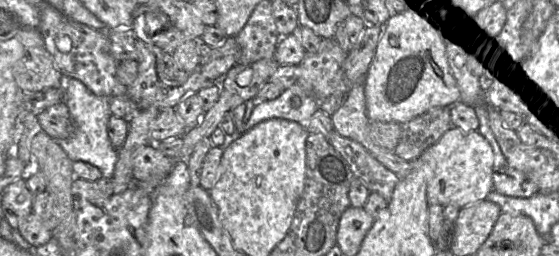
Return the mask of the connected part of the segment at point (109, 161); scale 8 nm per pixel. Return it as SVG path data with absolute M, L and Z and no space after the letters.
M69 77L63 78L63 91L64 101L62 102L69 108L75 131L67 139L53 140L60 145L72 162L87 162L96 166L103 178L112 179L118 161L118 150L113 147L108 135L111 98L95 95L81 81Z

